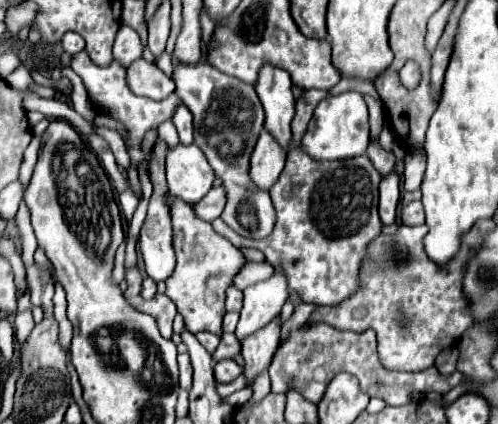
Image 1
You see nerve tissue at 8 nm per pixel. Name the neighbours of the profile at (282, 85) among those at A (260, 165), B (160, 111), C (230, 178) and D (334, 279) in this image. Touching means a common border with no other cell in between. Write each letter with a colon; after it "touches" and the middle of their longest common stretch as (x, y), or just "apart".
A: touches (275, 140)
B: apart
C: touches (262, 106)
D: touches (291, 127)

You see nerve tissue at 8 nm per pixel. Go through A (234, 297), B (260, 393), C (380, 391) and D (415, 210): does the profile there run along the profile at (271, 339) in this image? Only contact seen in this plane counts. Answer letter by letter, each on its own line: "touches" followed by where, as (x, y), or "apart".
A: apart
B: touches (257, 376)
C: touches (273, 354)
D: apart

